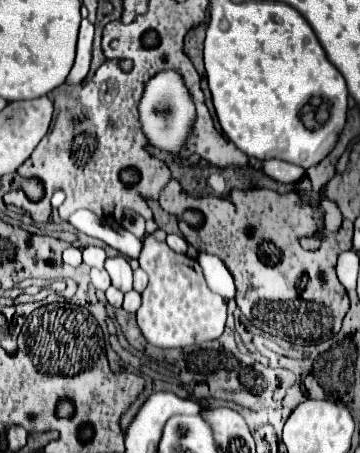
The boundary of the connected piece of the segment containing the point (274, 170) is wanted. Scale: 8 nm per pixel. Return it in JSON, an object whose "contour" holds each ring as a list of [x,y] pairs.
{"contour":[[[266,160],[262,162],[262,168],[266,176],[282,184],[294,184],[304,176],[304,168],[290,162],[282,162],[282,160]]]}

